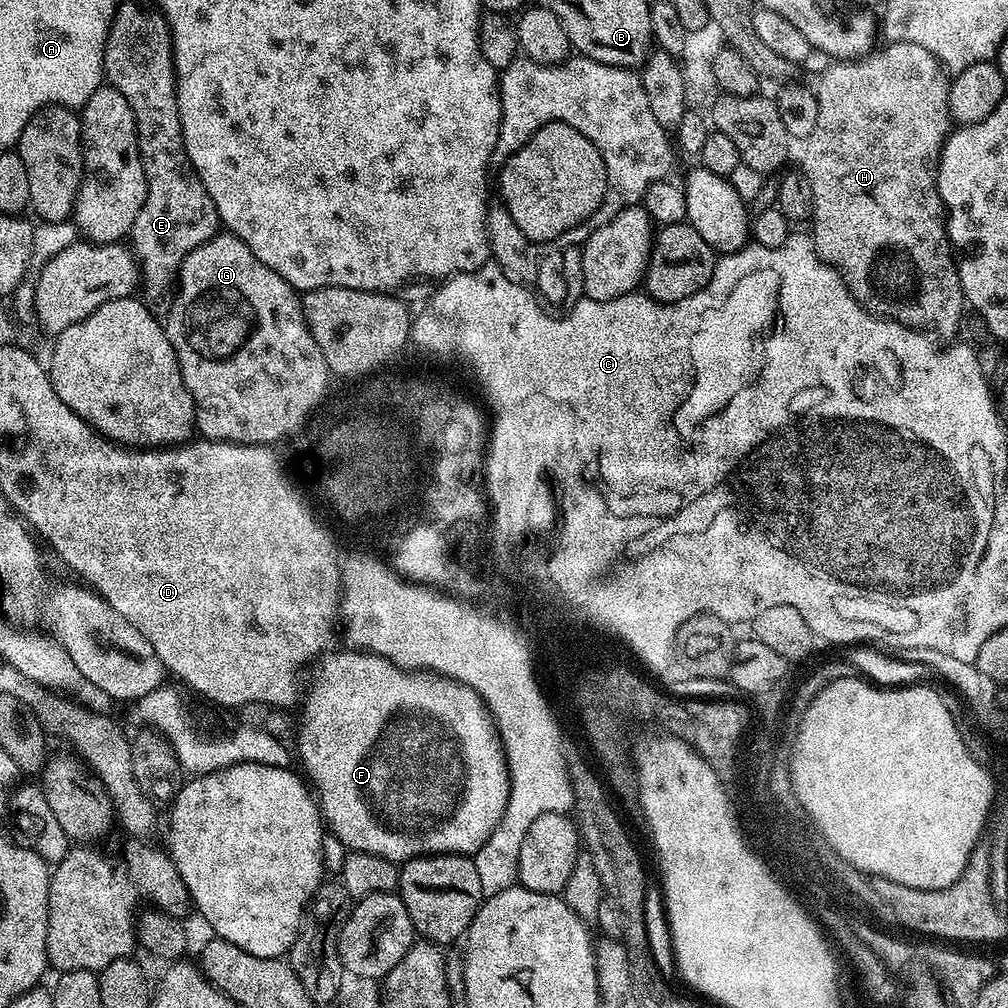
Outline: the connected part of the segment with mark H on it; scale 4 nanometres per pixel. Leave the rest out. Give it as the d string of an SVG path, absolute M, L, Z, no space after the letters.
M888 42L860 60L841 60L829 65L821 74L820 81L814 84L818 102L818 122L814 122L814 130L803 141L804 157L799 164L810 182L810 190L814 190L810 235L816 252L831 268L840 271L840 277L844 279L856 301L869 312L886 316L889 320L897 320L900 324L912 328L927 330L937 337L952 336L960 328L960 319L963 318L964 312L966 313L966 301L960 285L958 260L948 239L946 209L936 189L936 165L940 162L940 150L950 131L948 115L950 77L938 62L938 58L934 58L934 54L926 50L926 46L918 46L914 42Z

